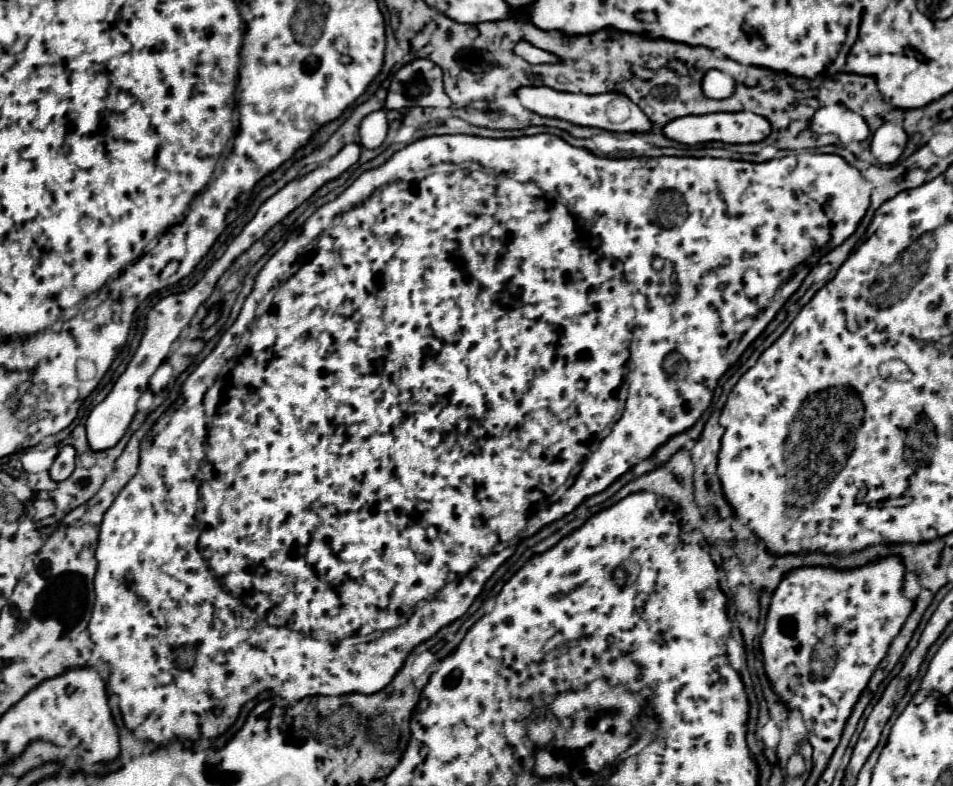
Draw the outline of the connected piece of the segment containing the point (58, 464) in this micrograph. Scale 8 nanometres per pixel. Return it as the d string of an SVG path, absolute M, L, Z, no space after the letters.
M65 446L65 448L59 450L53 466L49 468L49 476L51 476L51 480L61 482L61 480L71 476L73 468L75 468L75 448L73 446Z

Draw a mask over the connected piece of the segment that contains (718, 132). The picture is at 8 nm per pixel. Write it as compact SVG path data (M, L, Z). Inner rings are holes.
M717 112L717 114L705 114L705 116L683 116L681 120L671 120L665 128L665 134L669 140L681 142L685 146L695 146L701 142L727 142L727 144L751 144L751 142L763 142L770 133L771 125L763 116L757 116L753 112Z

